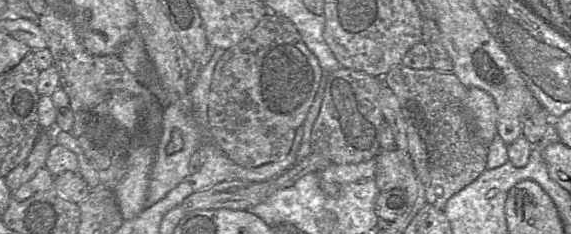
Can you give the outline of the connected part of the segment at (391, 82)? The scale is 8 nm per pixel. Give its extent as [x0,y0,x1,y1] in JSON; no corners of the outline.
[383,64,487,210]

